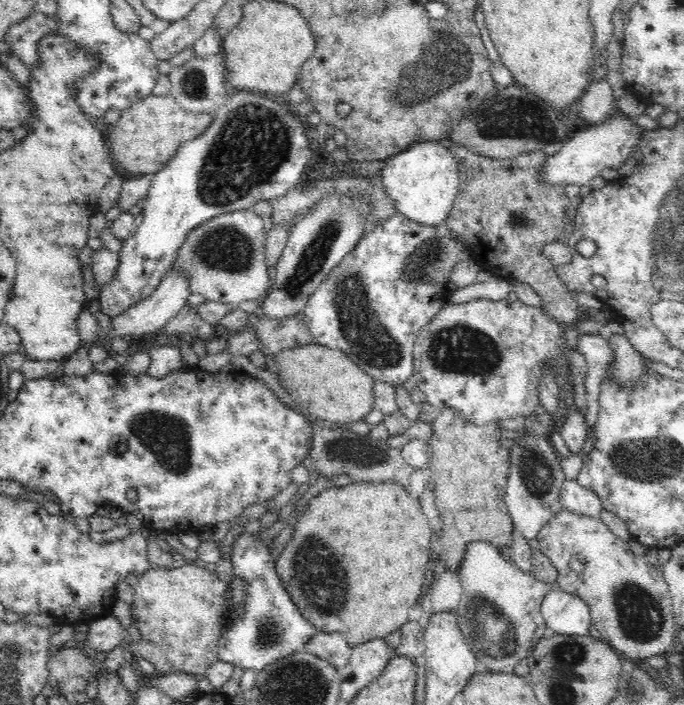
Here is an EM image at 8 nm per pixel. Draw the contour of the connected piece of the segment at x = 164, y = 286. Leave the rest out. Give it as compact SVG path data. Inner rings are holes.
M182 271L168 273L158 288L146 300L140 300L138 304L132 304L126 312L122 312L122 314L118 314L111 319L112 336L136 338L154 332L154 330L158 331L158 328L162 329L186 305L186 298L191 293L190 282L186 273Z

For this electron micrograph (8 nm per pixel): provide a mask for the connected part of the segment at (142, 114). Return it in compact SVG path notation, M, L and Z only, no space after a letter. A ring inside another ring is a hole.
M151 93L121 112L107 139L111 158L132 174L158 172L184 142L201 136L212 120L211 113L185 111L171 94L156 96Z

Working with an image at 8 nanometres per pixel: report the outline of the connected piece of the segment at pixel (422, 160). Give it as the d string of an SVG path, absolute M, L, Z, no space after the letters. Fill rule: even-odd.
M419 141L405 152L398 153L386 159L386 165L381 170L385 191L395 203L395 210L406 218L424 226L443 228L453 208L454 200L460 191L459 166L454 155L447 148L447 142Z

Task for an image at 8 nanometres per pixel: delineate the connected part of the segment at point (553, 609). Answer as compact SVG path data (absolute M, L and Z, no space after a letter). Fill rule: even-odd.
M558 584L546 593L540 615L555 634L584 636L591 628L590 609L579 596L562 590Z

